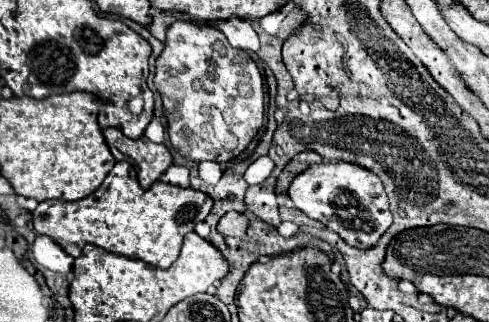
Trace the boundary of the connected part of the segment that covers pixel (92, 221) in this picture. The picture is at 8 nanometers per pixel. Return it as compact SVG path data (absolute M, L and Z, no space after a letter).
M116 163L104 183L80 201L42 201L32 211L34 229L54 239L68 255L80 257L86 243L106 251L140 259L152 267L170 267L182 247L186 233L204 221L212 209L212 199L196 189L182 189L156 181L150 189L142 189L130 163Z

